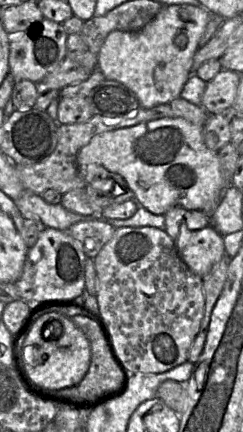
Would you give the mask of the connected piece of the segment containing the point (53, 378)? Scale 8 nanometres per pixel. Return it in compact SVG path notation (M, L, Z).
M50 312L40 315L21 348L21 362L29 380L38 388L59 390L81 382L90 362L90 344L84 333L66 316Z

